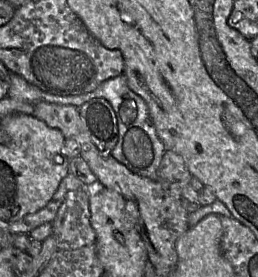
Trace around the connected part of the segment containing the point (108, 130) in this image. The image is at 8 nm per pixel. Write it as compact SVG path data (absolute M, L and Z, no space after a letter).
M95 98L78 109L90 139L100 155L111 156L118 142L118 127L117 116L110 103L103 98Z

